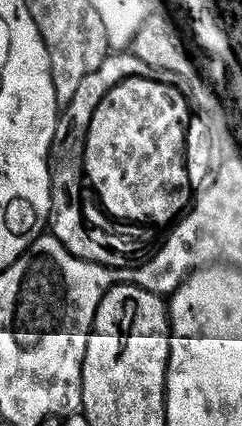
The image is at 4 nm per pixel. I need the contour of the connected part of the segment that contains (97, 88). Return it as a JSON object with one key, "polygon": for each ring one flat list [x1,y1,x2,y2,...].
{"polygon":[[112,54,96,70,96,74,88,74,76,90,76,98,61,109,56,134,50,147,50,223,54,235,59,242,78,260,91,260,94,264,102,264,105,268,114,268,114,256,106,256,106,248,96,248,86,240,86,232,82,232,82,216,78,216,78,168,82,168,82,140,86,140,86,124,90,124,90,112,94,112,94,96,102,96,110,84,118,84,122,76,130,76,130,72,138,72,138,76,150,76,150,80,158,80,162,84,171,81,169,72,148,66,148,62,140,62,133,54]]}

